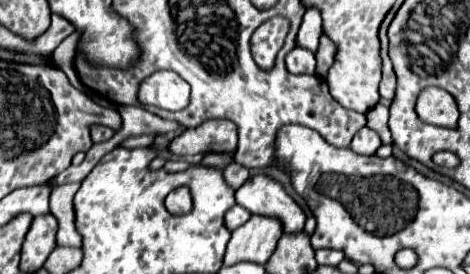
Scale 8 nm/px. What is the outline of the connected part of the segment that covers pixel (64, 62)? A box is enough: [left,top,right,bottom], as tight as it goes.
[52,34,82,88]

